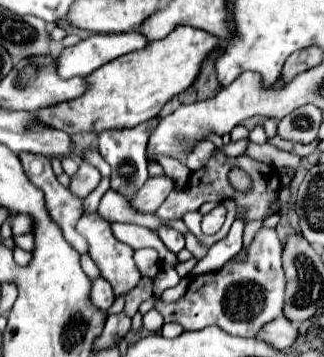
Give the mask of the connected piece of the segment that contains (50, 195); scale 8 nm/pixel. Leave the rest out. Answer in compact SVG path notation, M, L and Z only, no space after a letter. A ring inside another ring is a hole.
M19 153L19 159L21 159L21 165L25 169L27 179L33 181L35 187L41 187L41 191L45 193L45 207L49 211L49 217L61 229L65 241L75 251L87 253L85 239L81 239L81 235L77 235L77 231L75 231L75 225L81 217L81 201L75 195L71 195L69 189L57 181L49 159L43 159L43 157L33 155L33 153ZM33 161L43 161L43 171L39 175L31 173Z

